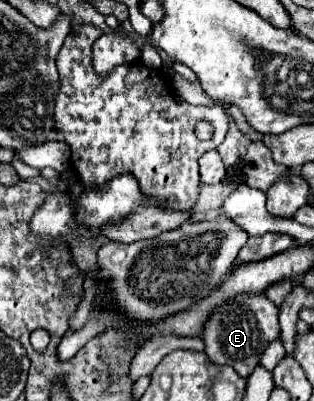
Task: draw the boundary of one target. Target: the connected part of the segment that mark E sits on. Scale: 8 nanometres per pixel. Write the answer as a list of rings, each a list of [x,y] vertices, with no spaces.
[[[234,296],[232,300],[226,300],[212,314],[202,334],[208,358],[216,364],[232,366],[242,378],[252,374],[268,344],[278,336],[278,308],[266,296]]]

